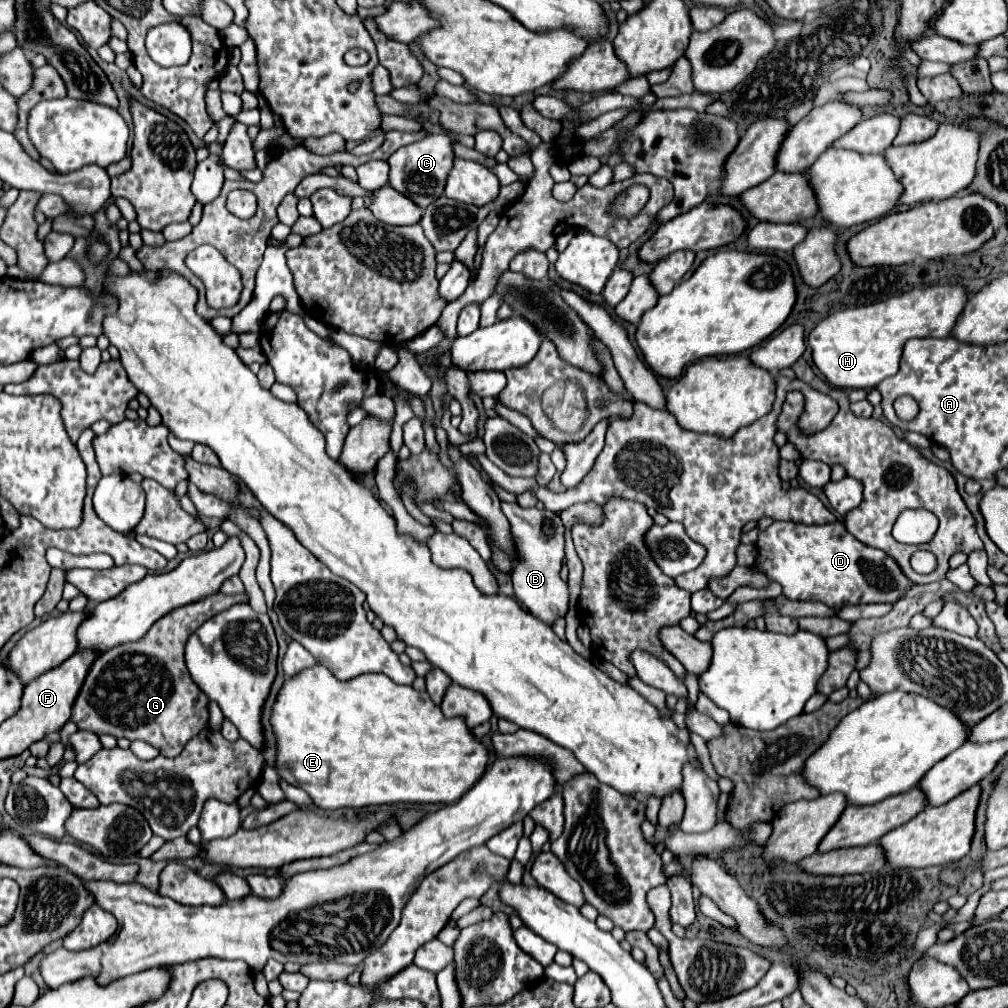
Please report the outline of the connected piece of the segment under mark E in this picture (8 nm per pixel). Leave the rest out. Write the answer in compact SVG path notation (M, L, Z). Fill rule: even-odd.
M322 664L310 666L284 680L272 706L270 724L276 736L278 776L296 782L322 810L382 804L452 804L484 774L488 762L488 750L470 734L464 720L446 720L424 692L396 684L384 674L362 674L340 682Z

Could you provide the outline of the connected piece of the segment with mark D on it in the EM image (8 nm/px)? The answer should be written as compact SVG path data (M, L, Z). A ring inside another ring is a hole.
M774 522L760 532L756 570L766 572L782 584L782 594L790 600L820 600L828 606L896 602L908 588L896 560L886 552L856 540L842 522L806 526L798 522Z

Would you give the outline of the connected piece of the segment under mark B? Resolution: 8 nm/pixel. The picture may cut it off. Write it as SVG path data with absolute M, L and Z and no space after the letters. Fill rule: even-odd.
M502 502L502 512L506 514L512 536L516 540L518 562L512 570L514 594L530 614L534 614L544 624L552 626L558 618L564 618L568 612L569 592L567 583L560 577L560 562L564 558L564 524L556 512L538 510L538 508L520 508L518 504Z

